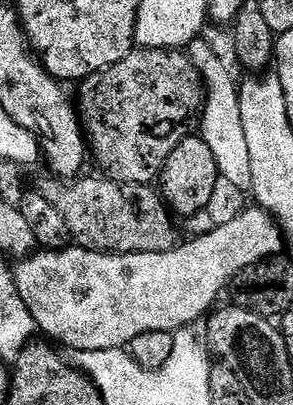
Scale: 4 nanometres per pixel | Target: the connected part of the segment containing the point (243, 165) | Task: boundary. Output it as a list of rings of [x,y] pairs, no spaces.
[[[199,38],[189,45],[188,55],[194,65],[198,67],[198,72],[202,75],[202,82],[206,85],[206,99],[200,117],[200,135],[204,142],[212,149],[212,154],[216,157],[218,175],[228,178],[233,185],[249,190],[252,186],[252,161],[248,155],[248,141],[244,134],[244,122],[240,118],[240,98],[238,97],[239,85],[234,84],[235,73],[224,68],[219,58],[216,58],[205,40]]]

